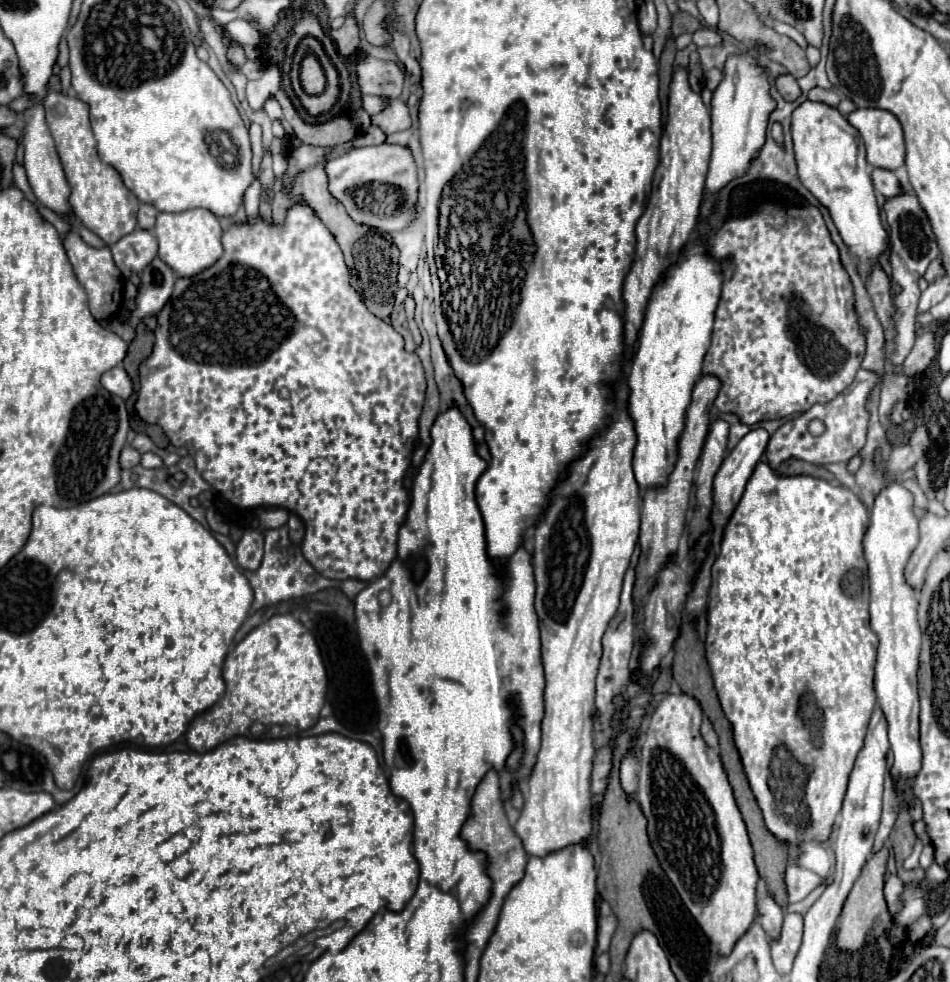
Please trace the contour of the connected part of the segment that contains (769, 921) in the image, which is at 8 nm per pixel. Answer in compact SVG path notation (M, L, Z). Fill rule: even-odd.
M767 896L767 900L759 902L759 922L763 926L763 930L767 932L767 936L771 940L779 940L781 936L781 924L783 924L783 910L775 904L775 900L771 896Z

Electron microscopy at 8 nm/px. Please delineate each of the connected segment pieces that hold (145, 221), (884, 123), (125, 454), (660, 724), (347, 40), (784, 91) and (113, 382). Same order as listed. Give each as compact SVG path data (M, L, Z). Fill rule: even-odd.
M141 204L139 212L137 212L137 222L139 222L139 228L145 228L145 230L151 230L155 226L155 220L157 220L157 210L151 206L151 204Z
M859 108L847 116L855 126L867 148L867 162L873 168L897 170L905 162L903 130L899 120L879 108Z
M131 446L123 448L123 452L121 452L121 468L133 468L133 466L139 464L139 460L141 460L141 454L135 448L131 448Z
M667 692L657 702L645 734L641 738L641 772L637 802L647 818L647 834L653 852L671 884L677 888L683 904L695 916L697 924L707 932L707 938L719 948L719 956L727 956L739 936L753 924L755 910L755 886L759 880L753 848L739 806L735 802L733 788L727 780L721 756L709 748L699 732L703 712L699 702L689 694Z
M347 16L345 24L337 30L337 50L355 52L357 44L359 44L359 26L351 16Z
M789 74L777 78L777 90L787 102L793 102L793 100L797 100L801 96L801 88L799 88L797 80L793 76L789 76Z
M115 366L111 370L107 370L101 378L101 384L103 388L107 388L111 394L115 396L121 396L123 400L127 400L131 394L133 394L133 382L131 378L127 376L125 368L123 366Z

